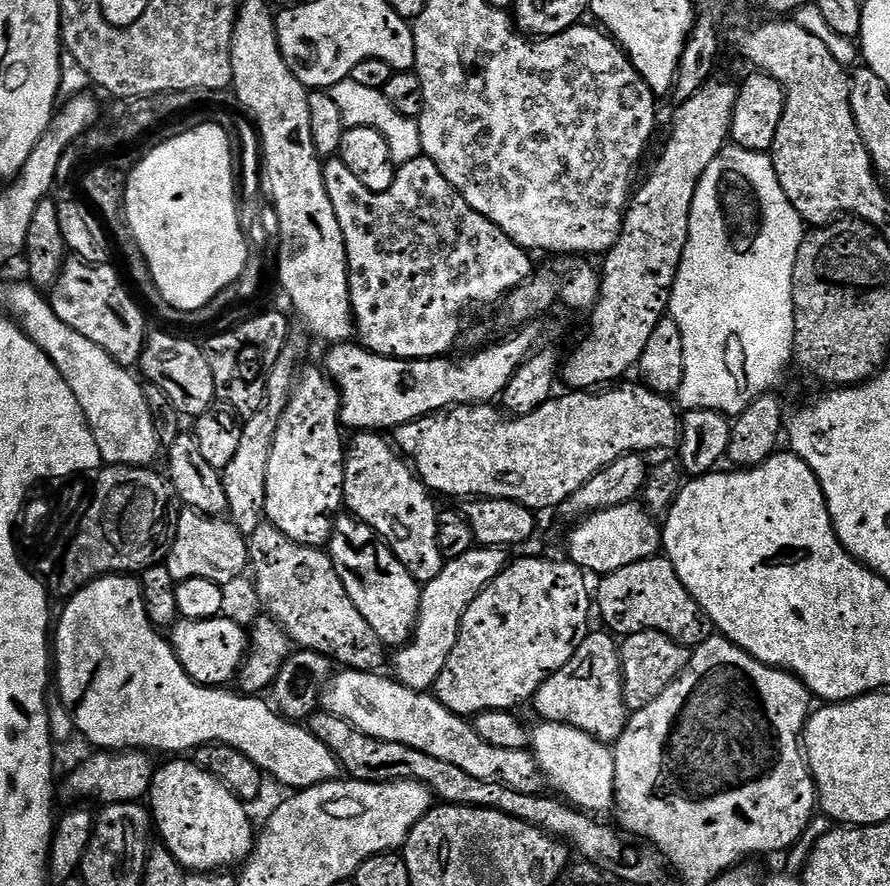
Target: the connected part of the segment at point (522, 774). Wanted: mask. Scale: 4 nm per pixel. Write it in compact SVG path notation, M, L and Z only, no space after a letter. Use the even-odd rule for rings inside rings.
M337 671L324 692L323 711L350 722L350 726L370 738L422 750L422 754L442 758L442 762L450 762L450 766L474 774L474 778L496 780L519 792L539 793L543 789L540 787L545 787L545 777L531 751L490 746L490 742L483 740L465 717L455 716L435 695L415 692L391 675L384 675L380 672Z

